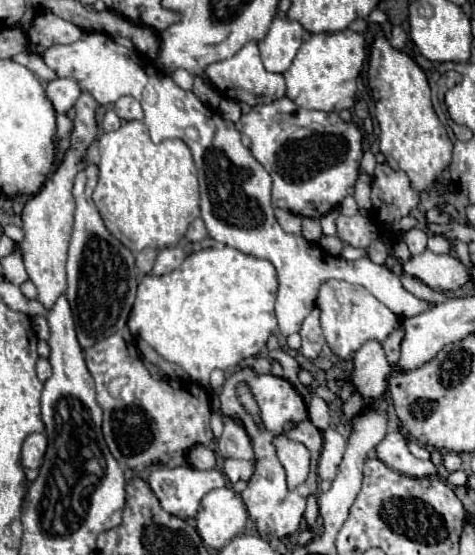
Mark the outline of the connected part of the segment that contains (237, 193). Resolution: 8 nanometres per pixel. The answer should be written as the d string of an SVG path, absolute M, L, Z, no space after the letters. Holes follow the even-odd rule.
M89 32L73 44L53 44L53 48L47 48L41 58L51 70L55 70L59 78L73 78L79 84L81 92L89 92L101 106L109 106L127 94L137 98L143 106L145 124L155 144L167 138L179 138L189 146L197 166L201 218L207 226L209 236L215 242L237 248L249 256L269 260L277 268L279 292L275 302L275 314L283 336L299 332L301 322L315 308L319 286L331 278L339 278L367 288L399 318L413 318L431 308L429 302L407 292L399 276L393 274L393 270L389 270L387 266L379 266L367 256L359 260L331 256L321 250L319 244L307 242L301 234L287 234L273 216L271 176L253 158L251 150L243 146L241 134L237 132L235 124L205 106L191 90L179 88L169 74L163 74L151 62L141 60L137 50L129 50L101 32ZM221 224L233 230L237 228L239 232L243 230L243 238L241 234L239 238L219 238Z

